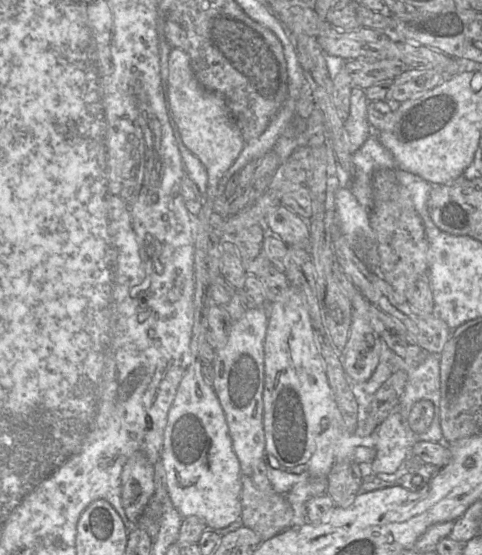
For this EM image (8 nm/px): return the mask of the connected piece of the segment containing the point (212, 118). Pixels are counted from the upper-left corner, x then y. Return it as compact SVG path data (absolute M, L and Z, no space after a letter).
M172 48L169 55L169 74L165 86L165 100L169 120L185 146L203 163L208 173L208 189L204 199L215 198L218 182L240 155L245 140L233 120L225 99L205 90L198 82L189 55L180 48Z

